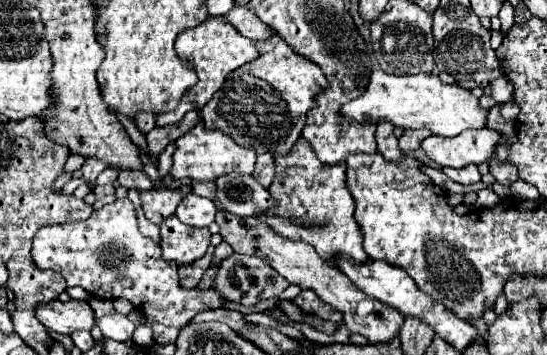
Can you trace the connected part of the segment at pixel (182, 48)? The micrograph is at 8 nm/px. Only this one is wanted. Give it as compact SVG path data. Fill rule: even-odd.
M211 17L211 19L203 21L199 27L193 27L193 29L187 29L183 33L179 33L179 37L175 39L175 53L177 53L179 59L187 61L195 69L199 81L197 81L197 85L187 89L187 93L183 95L183 101L179 103L179 107L175 111L159 113L157 125L177 123L191 109L201 111L205 107L205 103L213 97L213 93L223 85L225 77L233 69L237 69L243 63L253 61L259 55L257 49L255 49L255 43L251 39L245 39L241 33L237 33L237 29L233 25L227 25L221 17Z

